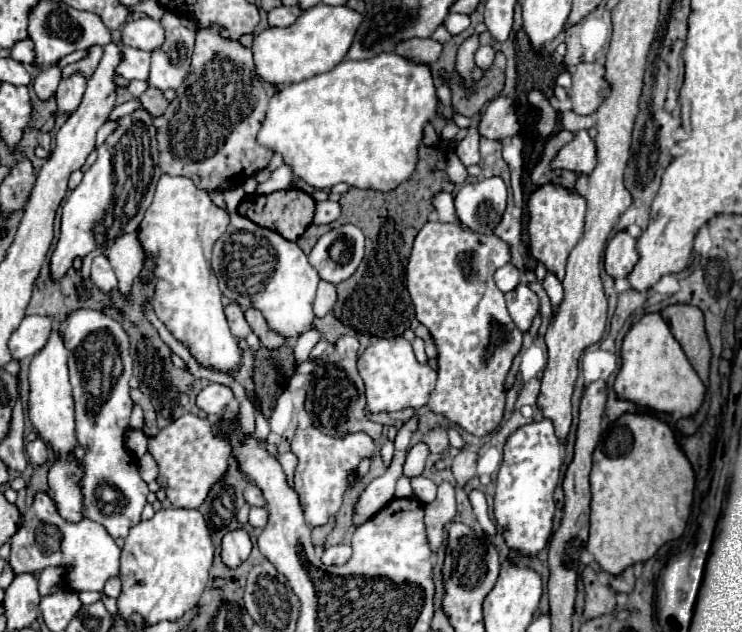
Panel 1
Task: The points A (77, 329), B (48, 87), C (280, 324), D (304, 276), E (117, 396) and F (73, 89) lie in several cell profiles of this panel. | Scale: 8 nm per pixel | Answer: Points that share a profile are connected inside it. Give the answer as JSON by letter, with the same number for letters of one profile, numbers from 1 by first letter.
{"A":1,"B":2,"C":3,"D":3,"E":1,"F":4}

